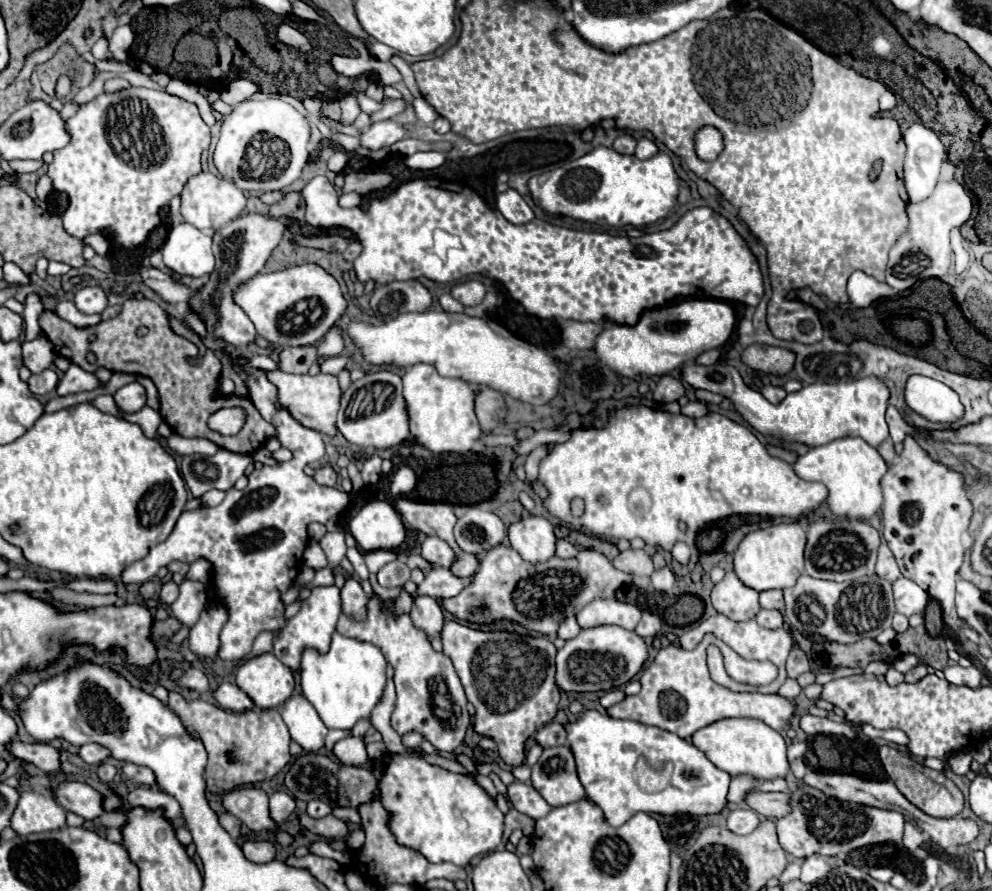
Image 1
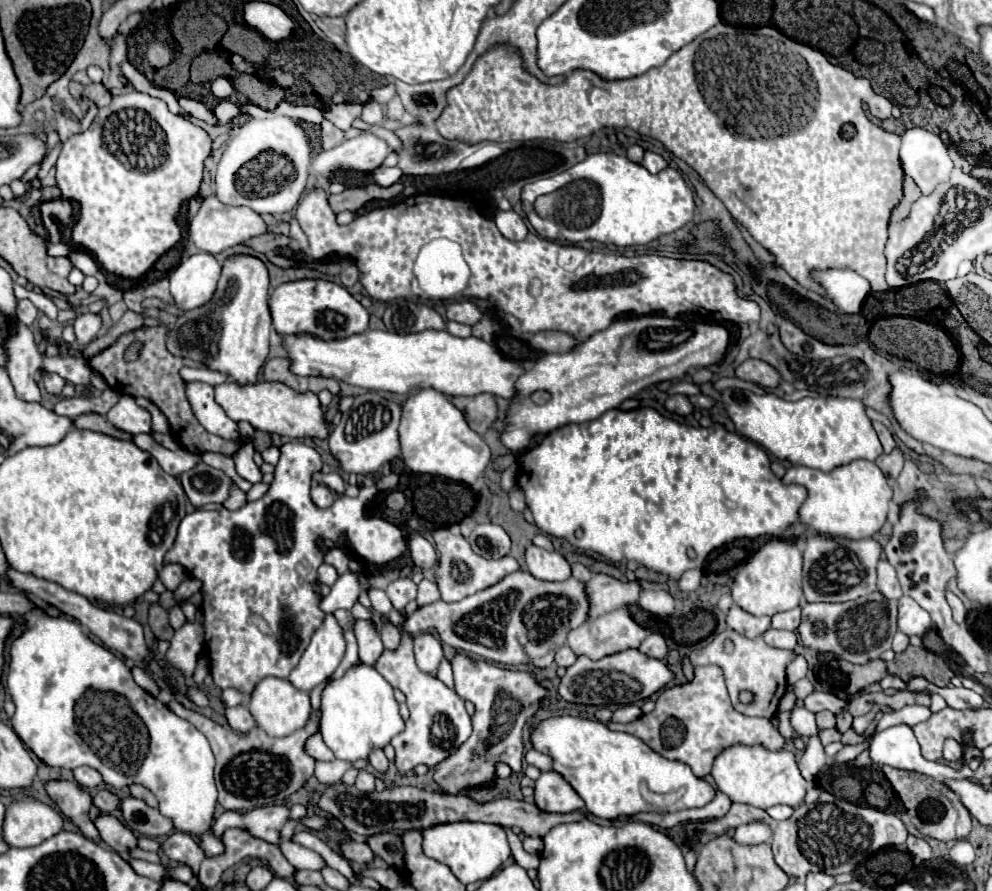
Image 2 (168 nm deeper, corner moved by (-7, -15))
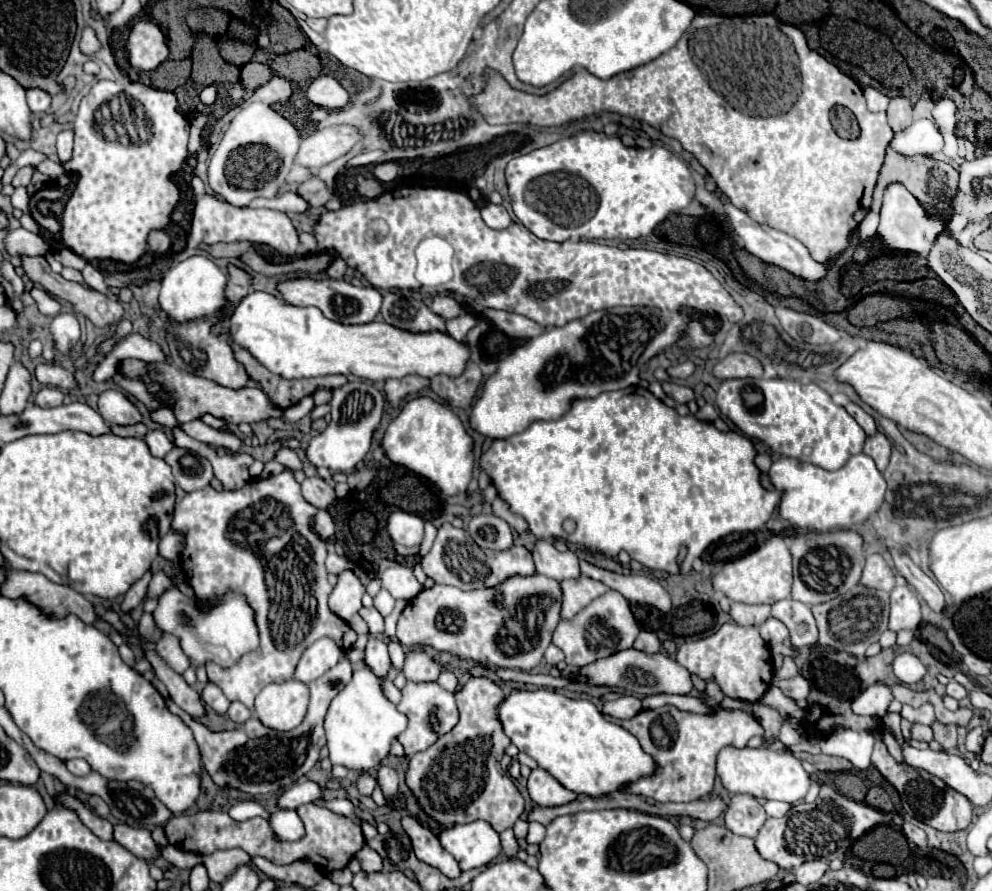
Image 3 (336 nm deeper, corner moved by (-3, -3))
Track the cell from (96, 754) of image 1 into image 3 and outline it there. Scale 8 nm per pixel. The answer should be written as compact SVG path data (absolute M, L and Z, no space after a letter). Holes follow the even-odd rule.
M83 758L67 760L67 762L65 762L65 766L67 766L67 770L69 770L71 774L75 774L75 776L87 776L87 774L91 772L91 766L89 766L89 764L87 764L87 760L83 760Z

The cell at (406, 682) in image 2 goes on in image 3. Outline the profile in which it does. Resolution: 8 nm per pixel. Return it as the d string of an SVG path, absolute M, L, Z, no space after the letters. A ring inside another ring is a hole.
M407 682L407 686L401 692L403 692L403 698L397 704L397 710L409 718L409 724L407 724L405 732L399 736L399 742L405 748L405 756L411 758L415 752L427 750L439 736L447 734L457 724L459 710L455 708L455 696L447 690L443 690L437 682L431 682L431 684ZM433 718L435 718L435 722L433 722Z

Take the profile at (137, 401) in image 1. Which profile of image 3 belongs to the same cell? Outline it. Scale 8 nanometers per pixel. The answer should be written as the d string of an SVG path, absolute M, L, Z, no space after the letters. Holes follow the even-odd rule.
M107 390L99 396L99 414L109 424L119 424L119 426L131 426L141 422L139 410L117 390Z

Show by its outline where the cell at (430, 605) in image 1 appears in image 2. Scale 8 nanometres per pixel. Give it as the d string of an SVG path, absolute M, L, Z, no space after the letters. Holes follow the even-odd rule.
M425 632L415 638L415 660L423 672L437 674L441 658L443 658L443 644L435 634Z

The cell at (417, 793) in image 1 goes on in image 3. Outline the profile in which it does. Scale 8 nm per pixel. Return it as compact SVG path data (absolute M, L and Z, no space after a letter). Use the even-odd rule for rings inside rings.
M475 820L469 824L459 824L455 828L447 828L439 834L439 840L443 848L459 862L461 870L471 870L471 868L481 868L491 864L499 854L501 854L501 842L499 834L483 820Z

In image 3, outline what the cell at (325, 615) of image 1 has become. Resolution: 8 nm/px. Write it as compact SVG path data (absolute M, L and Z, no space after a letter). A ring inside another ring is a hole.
M327 638L317 640L315 644L311 644L311 648L307 648L303 652L303 656L297 664L297 670L295 670L295 680L303 682L303 684L317 680L331 666L335 666L341 656L343 656L343 652L333 640L327 640Z

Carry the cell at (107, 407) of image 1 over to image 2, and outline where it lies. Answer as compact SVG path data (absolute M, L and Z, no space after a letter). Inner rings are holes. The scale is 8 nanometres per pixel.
M135 434L133 436L133 442L141 448L141 450L147 450L159 464L161 468L171 474L171 476L179 476L191 468L195 468L199 462L201 462L201 456L199 454L193 454L193 452L187 452L185 448L179 448L179 450L167 450L163 446L159 446L149 434Z

